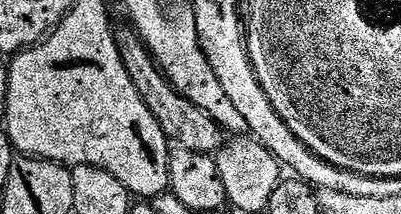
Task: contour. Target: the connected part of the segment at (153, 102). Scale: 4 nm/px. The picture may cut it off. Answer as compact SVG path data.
M117 26L114 30L114 40L124 67L132 80L132 85L136 87L141 99L156 117L157 123L164 129L166 137L177 146L187 148L192 152L215 154L224 142L224 132L219 124L210 114L204 113L199 106L193 105L192 101L188 101L175 90L163 72L155 65L150 51L143 45L142 39L135 34L132 27Z

